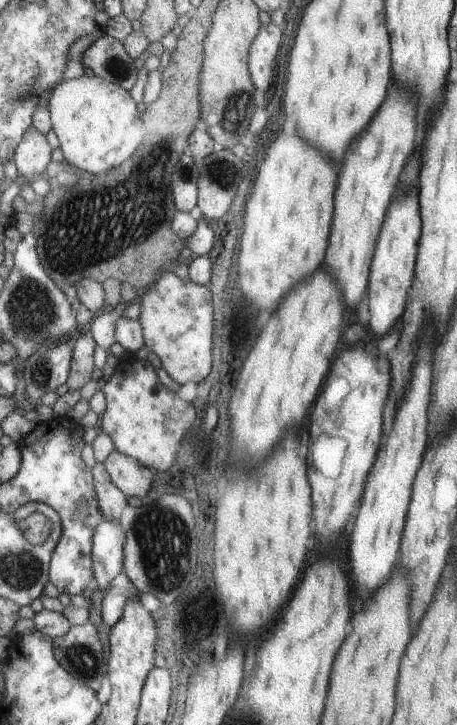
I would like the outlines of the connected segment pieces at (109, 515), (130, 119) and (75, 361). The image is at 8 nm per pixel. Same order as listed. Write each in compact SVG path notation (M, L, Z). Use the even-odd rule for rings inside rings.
M96 462L92 472L95 474L95 488L99 493L104 518L106 521L116 522L116 518L120 518L122 510L126 508L126 495L111 479L111 473L107 471L107 465L103 462Z
M83 75L80 78L60 82L52 92L51 103L47 105L47 108L51 114L53 130L59 138L59 147L63 152L65 162L73 164L82 171L104 174L110 168L119 167L135 154L146 138L138 106L128 94L128 90L96 75Z
M90 331L82 333L76 340L76 345L72 349L73 357L67 380L69 389L81 390L91 380L92 370L95 366L94 350L96 350L96 346L97 342Z

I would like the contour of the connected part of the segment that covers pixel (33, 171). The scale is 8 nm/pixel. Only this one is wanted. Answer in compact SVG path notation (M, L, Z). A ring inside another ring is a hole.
M34 126L28 128L18 150L15 151L14 162L18 174L26 178L45 176L52 163L52 150L44 133L36 130Z

